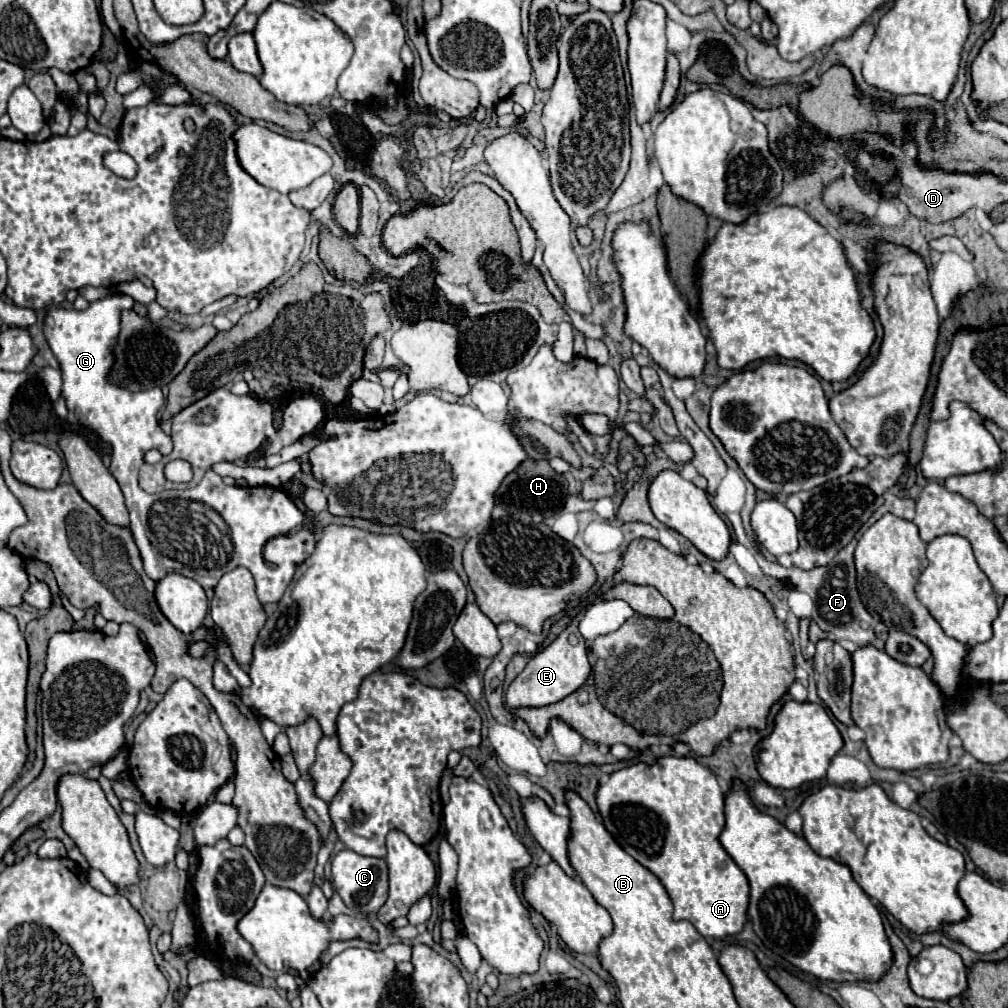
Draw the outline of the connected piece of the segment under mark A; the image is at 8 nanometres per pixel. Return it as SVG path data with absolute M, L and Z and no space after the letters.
M660 757L656 763L634 763L630 767L624 767L620 771L614 771L610 773L608 781L598 785L598 791L596 791L596 805L598 805L598 813L602 815L602 821L604 821L604 827L608 829L608 833L616 839L616 843L626 851L630 853L640 865L644 865L646 869L650 869L660 881L662 885L666 887L672 903L674 903L674 919L680 921L680 919L686 919L690 921L696 931L702 935L702 937L712 937L712 939L720 939L720 937L726 937L726 935L734 935L734 933L740 933L744 923L746 923L746 909L748 909L748 879L746 875L742 873L742 869L734 863L734 859L724 851L724 847L720 845L718 841L718 835L722 833L724 829L724 793L718 789L718 781L716 777L712 775L712 771L704 765L700 765L696 759L692 757Z

